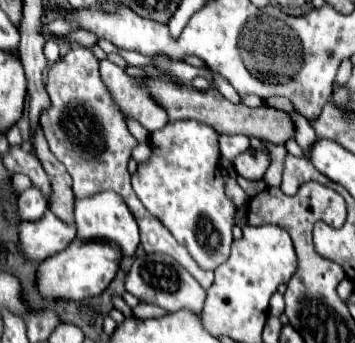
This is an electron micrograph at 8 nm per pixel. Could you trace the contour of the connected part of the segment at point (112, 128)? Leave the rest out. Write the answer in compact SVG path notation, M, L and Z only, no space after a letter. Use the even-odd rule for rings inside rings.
M76 46L64 58L54 62L46 72L46 90L50 94L52 106L40 118L42 132L50 144L52 154L66 166L68 174L72 176L76 198L88 198L104 190L112 190L118 196L122 196L122 200L128 204L130 212L138 222L142 248L146 252L162 252L172 256L200 282L204 290L208 290L214 282L214 272L202 270L188 254L188 250L172 238L170 230L164 228L162 222L156 222L152 214L148 214L148 210L132 190L128 162L138 142L128 132L124 118L116 114L116 106L112 106L112 98L108 98L108 92L100 82L98 60L92 54L92 50Z

